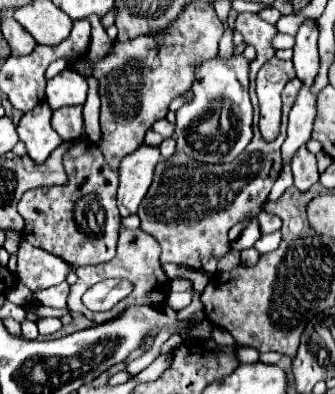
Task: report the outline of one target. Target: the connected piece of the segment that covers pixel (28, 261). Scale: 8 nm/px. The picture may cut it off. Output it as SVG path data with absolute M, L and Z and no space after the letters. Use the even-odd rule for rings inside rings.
M22 241L18 247L18 279L32 291L46 289L66 281L68 273L74 271L70 263L52 253L32 247L28 241ZM54 277L56 281L50 281Z

